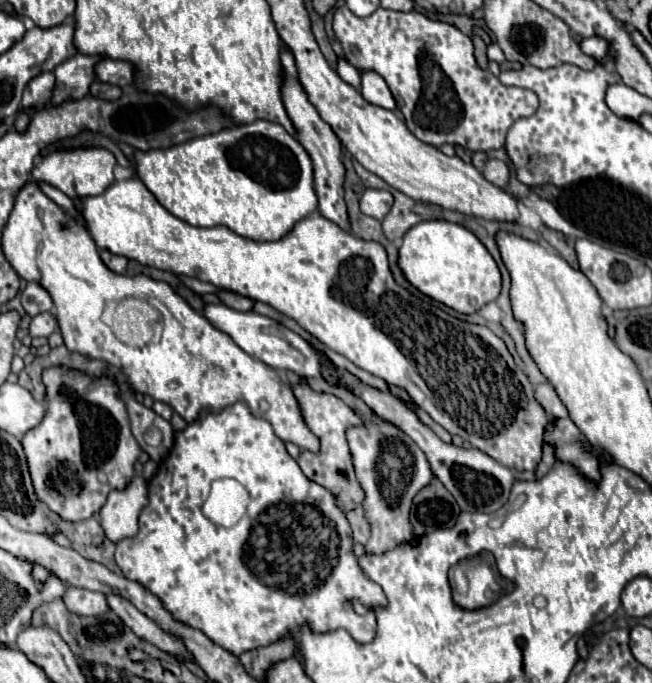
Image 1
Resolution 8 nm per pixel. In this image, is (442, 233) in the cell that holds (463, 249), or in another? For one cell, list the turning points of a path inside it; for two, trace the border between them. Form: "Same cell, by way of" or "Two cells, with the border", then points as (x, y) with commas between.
Same cell, by way of (448, 246)

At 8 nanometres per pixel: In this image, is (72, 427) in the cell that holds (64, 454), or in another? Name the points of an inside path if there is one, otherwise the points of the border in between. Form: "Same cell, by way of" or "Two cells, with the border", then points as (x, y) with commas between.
Same cell, by way of (64, 441)

